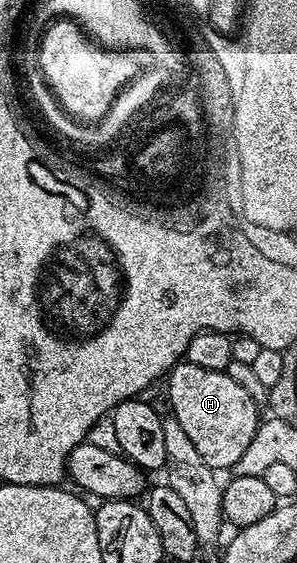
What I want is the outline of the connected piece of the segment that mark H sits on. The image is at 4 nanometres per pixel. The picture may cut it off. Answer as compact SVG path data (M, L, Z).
M179 361L168 373L170 379L170 407L172 418L180 421L184 433L196 445L200 457L209 467L229 469L244 457L244 449L252 445L260 424L260 406L248 395L243 386L236 384L225 371L200 369Z

